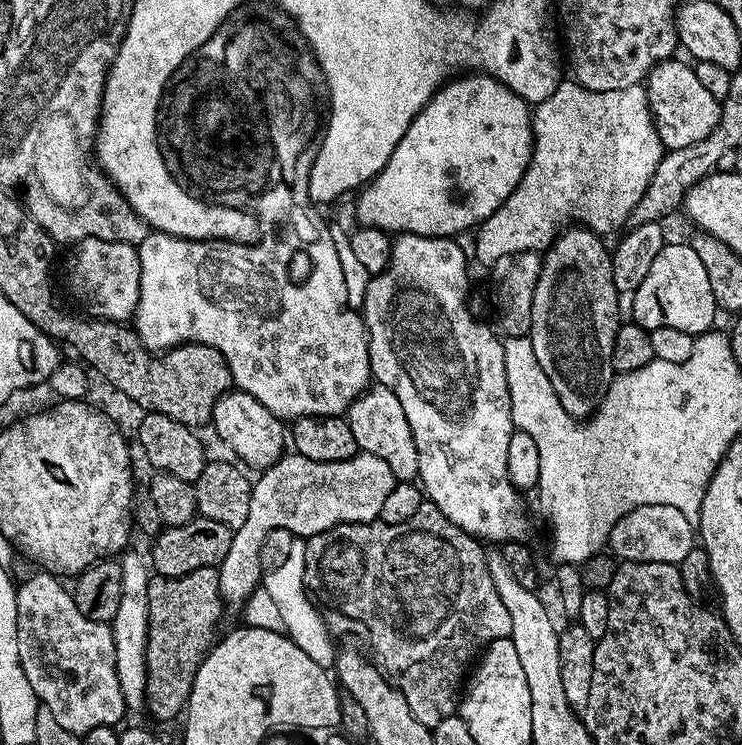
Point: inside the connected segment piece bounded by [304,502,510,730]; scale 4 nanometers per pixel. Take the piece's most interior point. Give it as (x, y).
(419, 595)

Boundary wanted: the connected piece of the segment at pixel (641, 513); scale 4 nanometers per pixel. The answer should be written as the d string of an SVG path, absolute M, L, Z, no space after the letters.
M655 504L654 506L638 506L634 510L630 510L630 514L618 518L618 522L608 535L607 547L610 549L611 555L620 562L666 562L679 566L682 558L686 558L686 554L690 554L690 550L697 547L697 544L697 529L694 527L693 521L688 520L686 514L682 514L682 510L678 510L674 506Z

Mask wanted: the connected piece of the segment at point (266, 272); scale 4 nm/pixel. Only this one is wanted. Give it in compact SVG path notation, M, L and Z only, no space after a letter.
M332 228L325 231L325 237L312 244L312 256L316 256L316 272L308 276L308 284L292 284L292 276L288 276L288 256L292 256L292 248L284 248L284 244L276 244L276 248L251 248L249 244L239 244L233 240L183 240L165 232L149 231L148 237L136 249L140 259L140 293L134 317L134 331L145 348L159 354L178 344L205 344L214 346L226 358L228 369L232 375L233 385L246 394L254 394L266 410L279 416L285 422L300 420L303 416L323 418L326 416L344 416L353 402L368 391L373 379L370 350L368 349L368 328L364 324L363 315L352 309L348 301L348 280L344 277L344 264L340 261L341 249L334 246Z

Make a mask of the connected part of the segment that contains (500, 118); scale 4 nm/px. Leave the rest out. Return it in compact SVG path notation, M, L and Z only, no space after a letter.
M464 74L459 78L449 79L440 91L434 93L428 105L414 118L414 122L410 122L406 134L402 134L402 142L398 142L398 146L394 146L394 154L390 154L384 169L355 197L355 199L357 198L356 216L360 219L361 225L369 228L380 228L389 234L456 238L467 233L464 232L467 228L469 230L475 229L483 220L490 218L490 214L494 214L494 210L498 210L498 206L502 206L502 202L506 202L506 198L510 198L510 194L518 186L518 182L531 160L532 112L527 102L518 94L514 94L514 90L510 90L502 82L495 80L493 76Z

